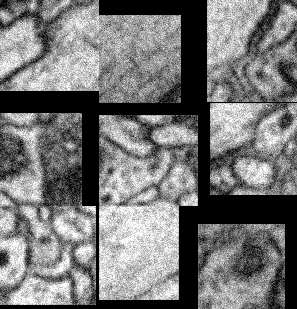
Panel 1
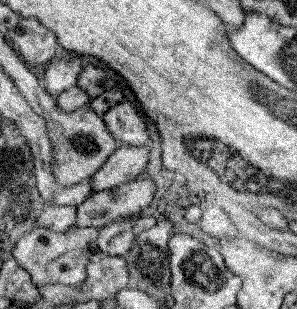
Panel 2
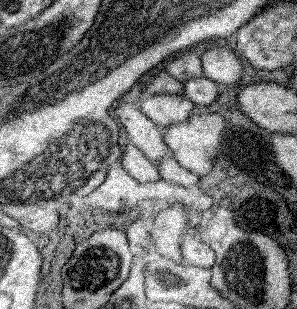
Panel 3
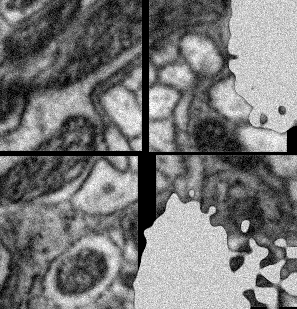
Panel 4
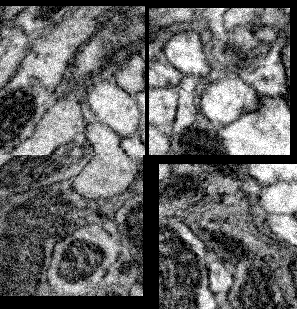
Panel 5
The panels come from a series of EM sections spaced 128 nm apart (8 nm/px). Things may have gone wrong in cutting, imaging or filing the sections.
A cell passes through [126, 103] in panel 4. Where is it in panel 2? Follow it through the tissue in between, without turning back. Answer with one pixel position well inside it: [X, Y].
[129, 162]

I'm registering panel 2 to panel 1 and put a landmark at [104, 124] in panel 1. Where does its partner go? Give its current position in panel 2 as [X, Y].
[93, 216]

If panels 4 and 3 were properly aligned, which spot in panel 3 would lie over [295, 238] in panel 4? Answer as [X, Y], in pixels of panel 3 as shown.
[288, 241]

